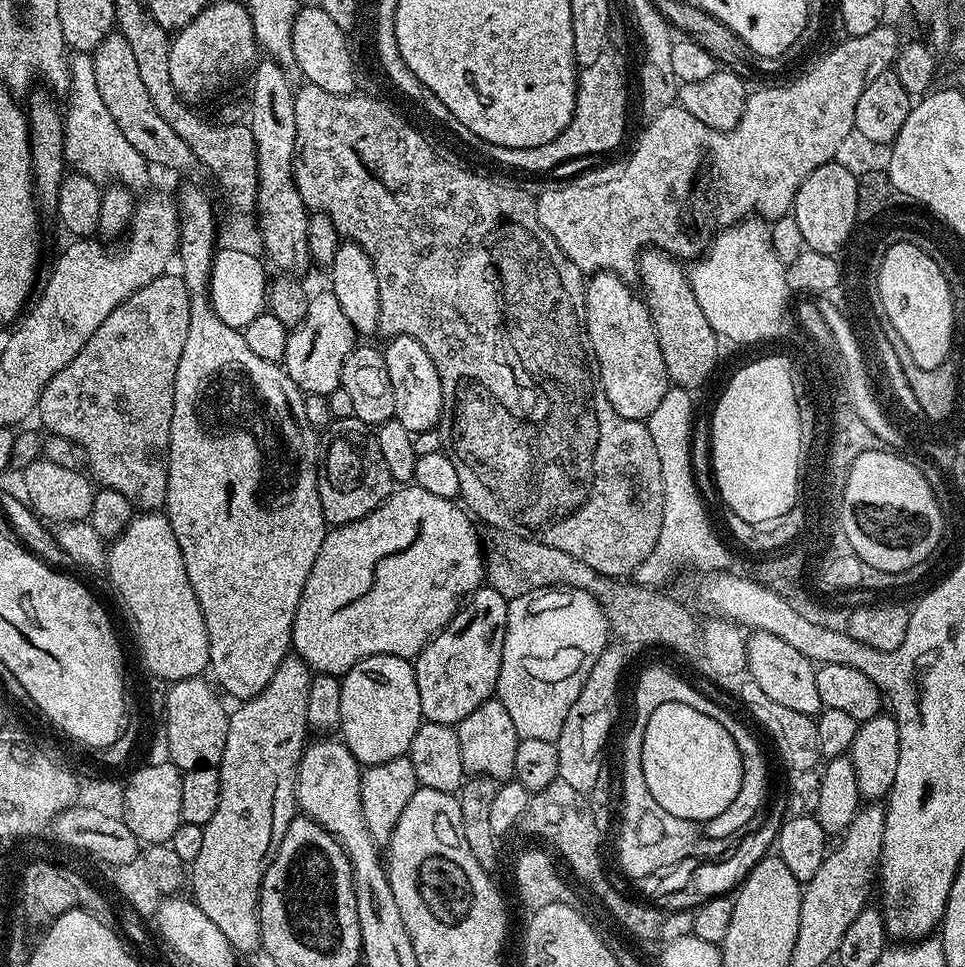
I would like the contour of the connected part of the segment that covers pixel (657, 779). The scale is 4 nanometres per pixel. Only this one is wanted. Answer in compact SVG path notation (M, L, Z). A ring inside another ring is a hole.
M668 704L652 716L652 724L646 725L646 742L642 742L640 759L642 774L654 802L674 814L693 822L703 822L722 814L742 786L744 768L738 759L738 746L728 737L724 726L714 718L700 716L692 708L680 708L680 704Z

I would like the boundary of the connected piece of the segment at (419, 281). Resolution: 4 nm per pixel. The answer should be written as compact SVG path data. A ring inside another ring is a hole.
M303 83L302 88L295 91L294 96L294 113L296 115L296 140L293 162L294 182L297 186L298 194L304 200L304 204L308 210L312 212L324 212L334 222L334 226L339 230L341 237L347 238L351 243L362 246L362 250L366 250L366 254L370 258L370 262L374 266L374 274L378 278L378 294L380 295L380 326L378 329L379 335L384 335L384 338L394 336L409 336L414 338L414 342L422 342L422 347L426 349L426 354L430 354L430 362L434 362L434 370L438 370L438 378L442 378L442 394L444 395L443 414L440 417L438 431L442 439L443 447L449 451L453 459L457 461L459 468L459 490L461 501L467 508L467 511L473 515L475 519L479 518L492 526L491 529L502 531L507 534L514 534L526 539L537 540L540 543L546 543L548 546L554 546L555 549L562 550L563 553L570 554L573 558L578 558L579 562L586 562L587 566L596 571L600 575L609 576L611 578L628 578L631 577L632 571L640 562L644 562L649 557L650 552L654 550L656 541L658 540L659 530L662 529L663 516L663 482L661 473L661 463L658 462L657 449L654 446L653 439L650 438L650 430L647 423L643 420L635 420L634 418L622 418L622 414L618 414L614 410L614 406L610 406L610 402L606 398L604 389L600 386L597 373L594 371L594 357L590 351L588 343L588 326L586 323L584 297L586 295L586 276L581 272L578 266L574 266L574 262L570 262L570 258L564 256L564 251L557 246L554 238L545 235L544 227L540 225L540 219L536 217L536 196L533 193L528 193L524 189L524 184L517 182L512 187L512 244L498 244L498 254L484 254L482 252L482 236L484 232L494 224L494 216L500 212L500 186L492 186L490 182L490 174L483 172L475 172L472 168L467 168L464 164L459 164L456 160L451 160L444 152L439 152L418 129L412 124L407 124L394 109L388 104L383 104L380 100L375 100L372 96L360 96L361 94L353 94L351 96L343 96L342 94L330 94L330 90L324 90L321 87L313 84Z

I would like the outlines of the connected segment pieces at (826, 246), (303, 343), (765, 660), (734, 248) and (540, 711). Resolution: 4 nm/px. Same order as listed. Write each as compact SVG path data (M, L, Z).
M833 162L818 166L818 170L814 170L814 174L810 174L806 182L802 182L796 201L792 203L790 215L802 229L802 238L809 249L828 254L842 239L848 239L853 235L852 227L854 230L858 224L857 179L856 174Z
M324 290L309 299L304 322L289 331L282 367L301 392L328 397L334 389L340 387L342 366L357 344L358 334L350 318L342 314L338 298L334 298L332 291Z
M753 631L747 637L747 648L747 675L755 688L766 694L766 698L774 698L774 702L779 702L781 706L811 717L823 709L817 690L816 668L813 661L806 658L806 654L798 654L794 646L782 642L778 634L769 632Z
M745 218L715 233L706 251L691 265L690 279L706 322L725 341L756 344L779 330L790 297L788 270L774 254L772 230L763 219Z
M550 587L537 592L522 594L508 601L508 625L502 646L502 666L496 683L495 699L506 706L506 714L514 722L514 730L521 740L542 738L555 740L562 734L562 722L570 714L570 706L578 702L582 686L586 682L584 672L590 672L600 644L604 644L607 615L599 600L586 590L576 588Z

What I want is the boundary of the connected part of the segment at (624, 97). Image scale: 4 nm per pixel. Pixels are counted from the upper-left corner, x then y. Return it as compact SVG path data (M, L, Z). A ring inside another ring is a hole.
M577 92L574 114L566 130L562 130L562 134L558 134L554 142L546 142L546 146L533 148L503 148L497 144L484 144L482 150L494 163L505 164L508 168L521 168L524 172L548 172L551 168L566 163L567 160L580 160L583 156L600 156L603 152L612 152L624 140L624 127L628 124L628 98L630 98L628 92L608 96L583 96Z

